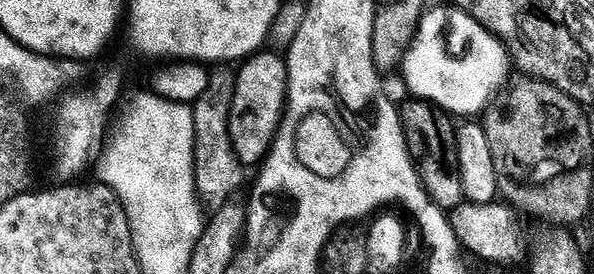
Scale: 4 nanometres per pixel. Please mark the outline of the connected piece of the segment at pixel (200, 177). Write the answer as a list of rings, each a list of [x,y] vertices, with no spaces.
[[[219,66],[214,69],[215,73],[210,73],[207,95],[197,98],[191,108],[195,131],[195,185],[200,197],[212,206],[221,204],[236,193],[234,191],[245,170],[230,136],[231,99],[234,98],[236,73],[227,68],[230,67]]]

